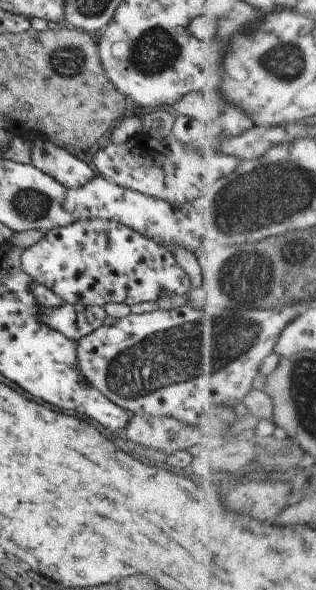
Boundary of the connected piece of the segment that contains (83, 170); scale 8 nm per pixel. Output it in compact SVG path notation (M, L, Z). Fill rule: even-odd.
M37 141L31 146L31 164L67 188L79 188L94 177L94 171L82 159L70 154L65 146Z

